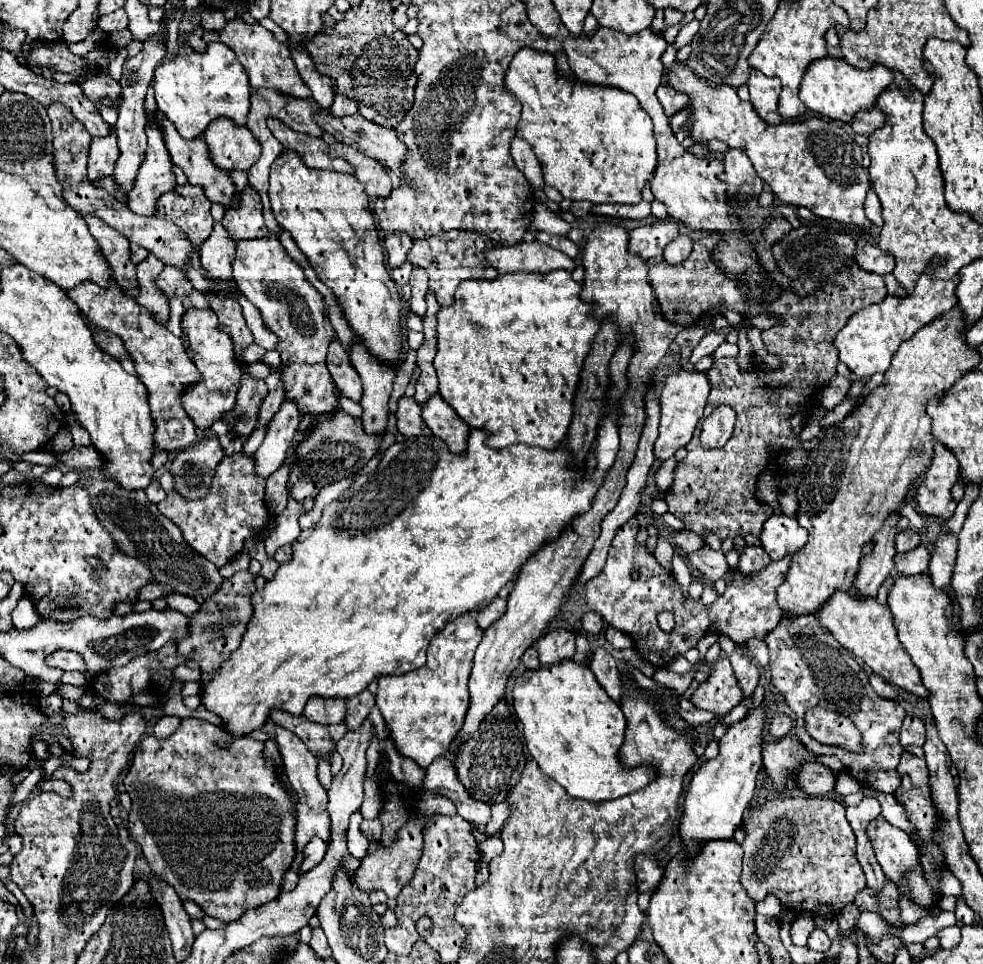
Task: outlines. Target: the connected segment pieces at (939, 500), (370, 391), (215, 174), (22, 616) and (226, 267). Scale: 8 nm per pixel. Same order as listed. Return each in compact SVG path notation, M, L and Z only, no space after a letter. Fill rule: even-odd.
M936 442L932 464L930 464L928 472L924 474L924 480L916 494L922 514L934 516L942 522L952 518L952 514L956 510L956 502L954 502L950 490L956 480L958 480L956 458L952 458L952 454L950 454L950 450L946 450L946 446L940 446L940 442Z
M352 346L350 352L352 366L358 370L360 380L364 384L364 396L360 400L362 406L362 426L366 434L382 434L388 424L388 398L394 384L394 370L384 370L384 366L376 366L360 346Z
M158 114L158 120L162 122L164 126L164 140L166 140L166 146L168 146L168 152L172 156L172 162L176 166L180 166L188 178L190 184L198 184L204 188L204 194L208 196L210 202L218 202L222 204L224 208L232 208L236 206L236 186L232 182L232 178L228 174L224 174L224 170L216 170L216 166L212 166L212 160L208 158L208 148L204 146L204 140L202 138L196 138L196 142L184 142L184 138L180 138L180 134L176 134L176 130L172 130L172 122L168 122L168 118L164 118L164 114Z
M22 596L18 606L12 612L14 628L28 628L28 626L34 626L38 620L40 620L40 616L36 614L36 608L32 606L32 602L28 602L28 598Z
M220 222L214 224L212 236L200 246L200 264L206 270L204 278L216 280L220 284L210 286L206 292L234 298L240 290L232 278L232 262L236 258L236 244L224 238L224 228ZM226 284L226 286L222 286Z

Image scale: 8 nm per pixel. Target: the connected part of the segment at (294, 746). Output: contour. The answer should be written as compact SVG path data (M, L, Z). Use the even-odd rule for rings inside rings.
M276 726L276 744L282 756L282 764L284 764L284 772L288 776L290 786L294 788L294 792L298 794L298 806L296 806L296 818L298 818L298 826L296 826L296 850L302 852L304 846L314 838L322 838L326 844L330 842L330 814L328 814L328 796L326 790L322 788L322 784L318 782L316 776L316 758L312 758L310 750L304 746L304 742L300 742L300 738L296 738L296 734L284 730L282 726Z

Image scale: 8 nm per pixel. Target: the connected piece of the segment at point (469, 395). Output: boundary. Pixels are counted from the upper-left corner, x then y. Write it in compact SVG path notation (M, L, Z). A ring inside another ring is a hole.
M556 270L552 274L546 274L544 278L540 278L540 274L504 274L498 276L498 280L494 282L486 282L486 280L466 280L458 286L456 296L454 296L454 304L448 308L440 308L438 312L438 352L434 358L434 370L440 382L440 396L444 398L444 402L448 402L454 412L470 426L470 428L478 428L488 432L488 446L490 448L506 448L518 442L528 442L530 446L540 446L546 450L554 450L566 436L570 420L572 420L572 404L574 404L574 396L580 384L580 372L584 366L584 360L592 348L594 336L600 330L600 326L596 326L596 322L588 322L588 304L582 302L580 298L580 290L582 286L578 282L572 280L572 276L566 270Z

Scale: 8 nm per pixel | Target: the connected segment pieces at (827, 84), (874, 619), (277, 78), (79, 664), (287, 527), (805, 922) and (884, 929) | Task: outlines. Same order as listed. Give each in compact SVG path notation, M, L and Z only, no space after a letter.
M828 56L808 66L808 74L804 74L804 82L800 86L800 100L812 112L850 124L858 112L866 112L876 106L876 98L892 84L892 78L892 70L884 66L872 66L872 70L856 70L854 66L848 66L846 60Z
M836 594L836 598L832 598L832 602L828 602L828 606L824 606L824 610L820 610L818 620L824 628L828 628L832 632L832 636L846 650L850 650L856 658L862 658L860 662L864 662L874 674L882 676L888 684L894 684L920 698L930 696L922 684L918 668L914 666L908 652L898 642L894 618L892 618L892 612L888 610L888 606L878 604L874 598L868 602L856 602L856 598L852 598L852 594Z
M234 20L228 22L226 28L220 34L208 34L202 28L196 28L192 34L188 34L186 38L188 46L192 46L196 52L204 52L206 46L210 42L222 42L226 44L230 50L236 52L240 64L248 70L250 76L250 86L254 90L260 88L270 88L276 90L284 96L292 96L292 98L310 98L310 90L308 86L304 86L304 82L300 82L300 74L296 74L296 66L292 62L290 50L286 44L280 44L274 40L272 32L268 32L266 28L262 28L260 24L246 24L242 20Z
M52 652L46 658L46 664L52 668L60 668L60 670L78 670L78 672L86 672L86 662L78 652Z
M290 498L288 508L284 510L284 514L276 518L278 526L276 526L274 534L266 540L266 552L268 552L270 558L274 556L274 552L280 546L286 546L286 544L290 544L290 542L294 542L298 538L298 534L300 534L300 526L298 526L300 512L302 512L302 506Z
M800 914L798 920L792 924L792 928L790 928L790 936L792 936L792 944L794 944L794 946L806 946L808 934L816 928L812 918L814 918L812 914Z
M862 912L858 922L856 922L856 928L860 932L864 932L866 936L872 936L872 938L884 938L888 932L890 932L890 926L882 920L880 914L874 914L874 912Z

